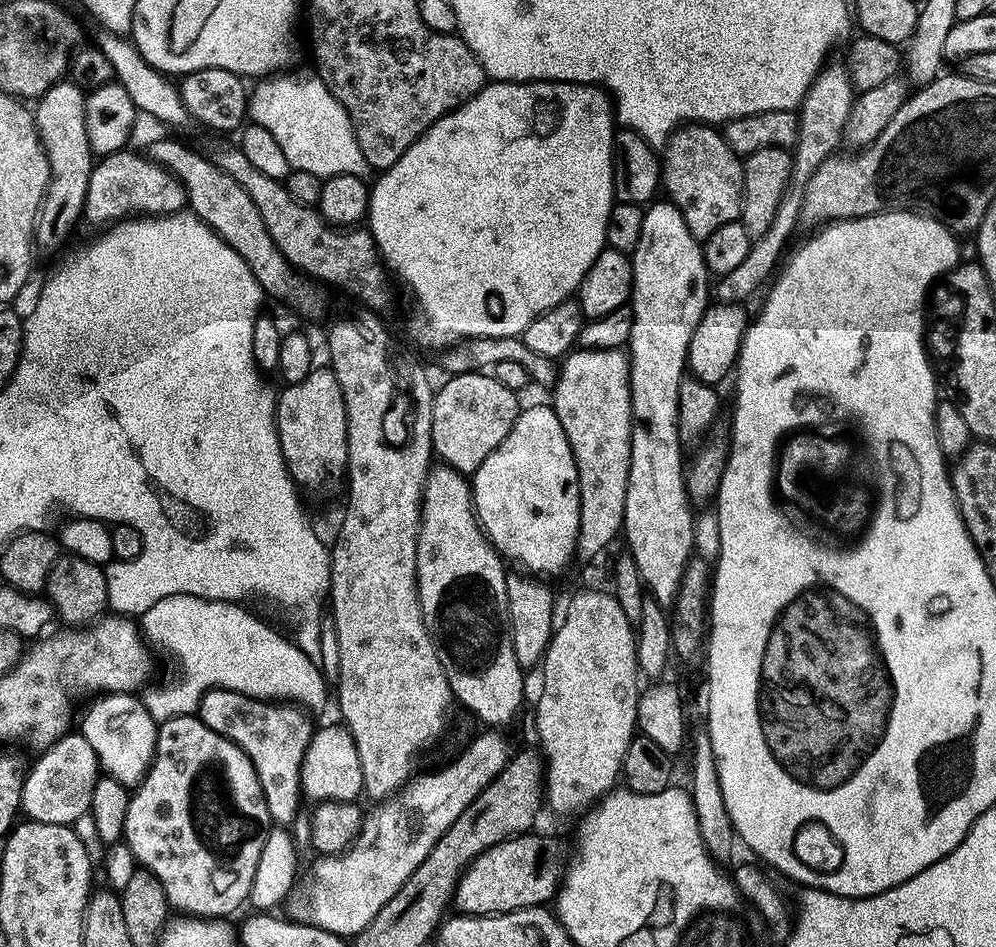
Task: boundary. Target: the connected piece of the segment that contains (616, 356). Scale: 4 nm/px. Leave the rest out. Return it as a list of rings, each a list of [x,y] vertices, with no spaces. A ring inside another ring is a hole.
[[[575,349],[563,359],[553,385],[552,407],[566,432],[574,454],[579,476],[579,536],[576,539],[575,559],[592,561],[623,529],[625,518],[626,482],[630,470],[632,441],[632,395],[629,392],[629,361],[623,349]]]

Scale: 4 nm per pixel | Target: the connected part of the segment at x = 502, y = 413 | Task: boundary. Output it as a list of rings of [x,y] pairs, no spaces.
[[[483,371],[462,372],[447,378],[432,397],[432,451],[456,472],[471,474],[510,434],[516,421],[518,396]]]

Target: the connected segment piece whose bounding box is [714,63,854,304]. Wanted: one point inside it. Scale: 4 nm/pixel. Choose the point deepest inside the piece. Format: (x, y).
(826, 107)

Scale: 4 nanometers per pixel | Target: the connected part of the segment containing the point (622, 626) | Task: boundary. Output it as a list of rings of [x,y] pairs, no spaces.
[[[588,588],[578,593],[569,602],[564,621],[555,625],[542,661],[544,689],[536,700],[536,732],[540,735],[539,747],[546,753],[546,804],[560,816],[575,817],[591,809],[621,779],[624,755],[638,732],[636,715],[642,680],[637,669],[636,641],[634,624],[608,590],[595,592]]]

